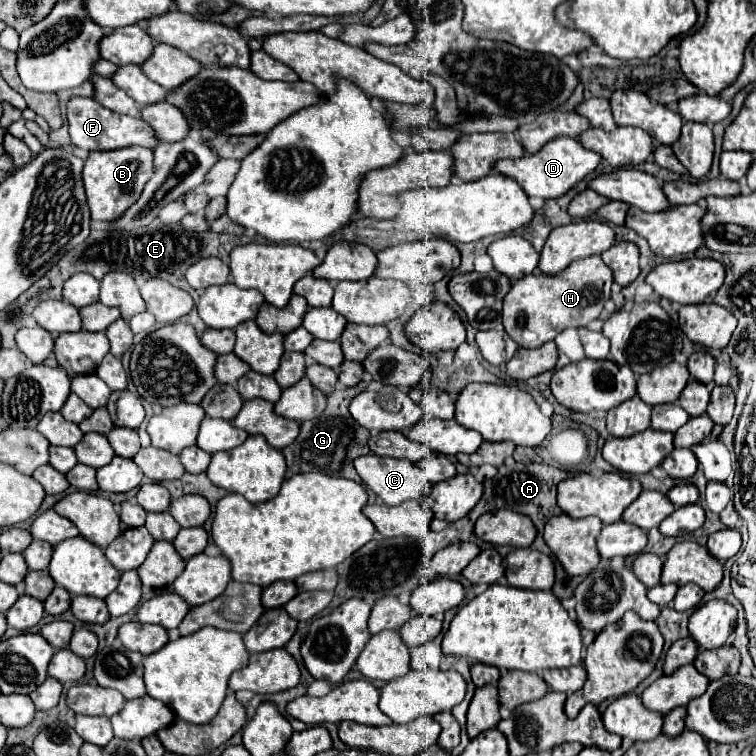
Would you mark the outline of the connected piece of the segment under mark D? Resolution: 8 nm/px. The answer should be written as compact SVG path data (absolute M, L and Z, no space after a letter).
M558 137L554 141L548 141L538 153L524 155L520 159L502 159L494 163L492 171L506 175L524 189L528 197L540 197L540 199L556 199L564 195L570 187L574 187L580 179L584 179L588 173L592 173L600 163L600 155L594 151L584 149L576 139L572 137Z

